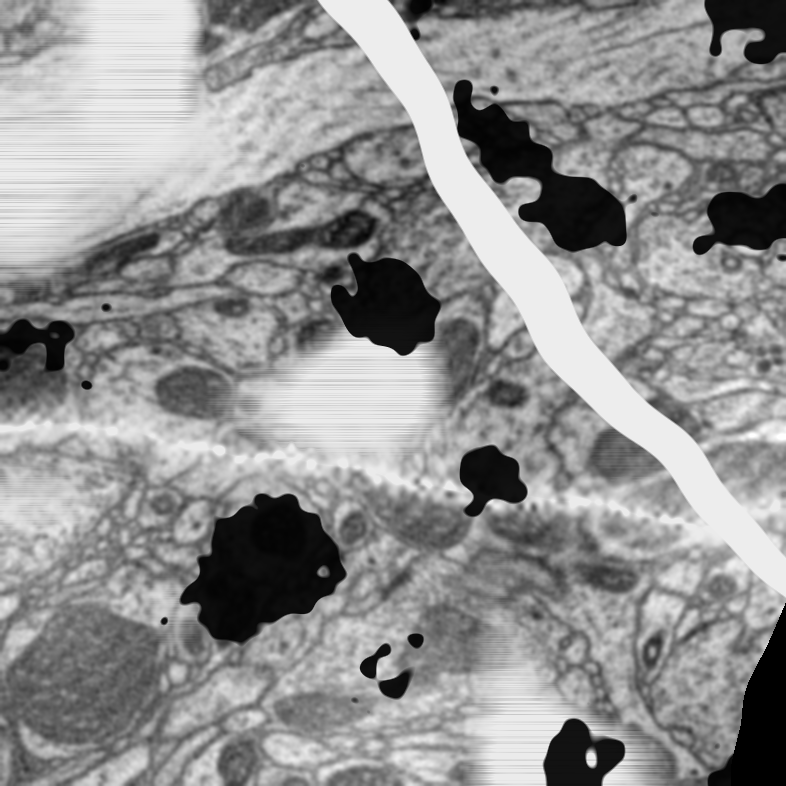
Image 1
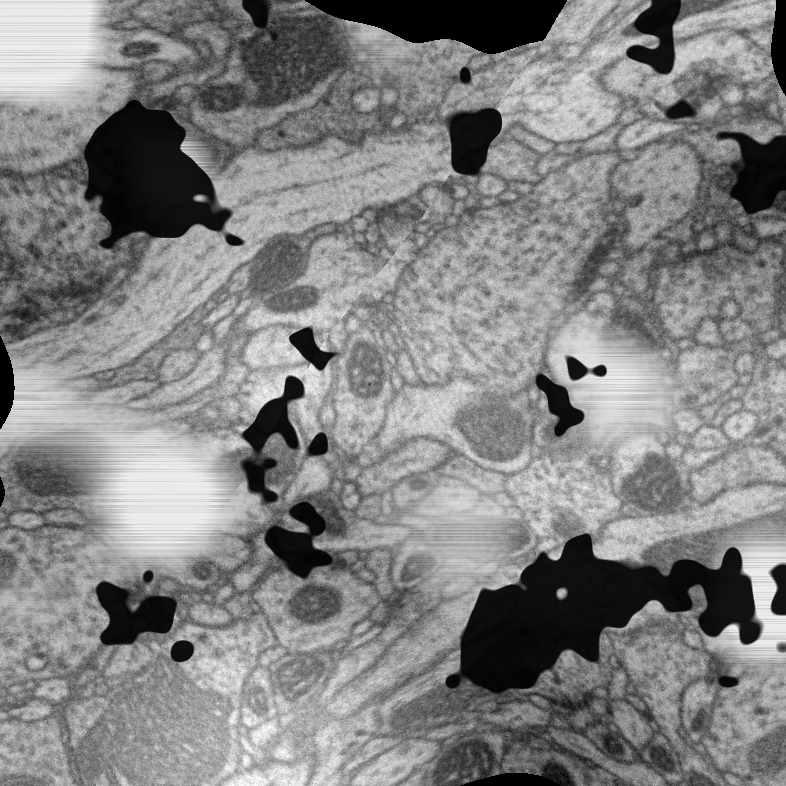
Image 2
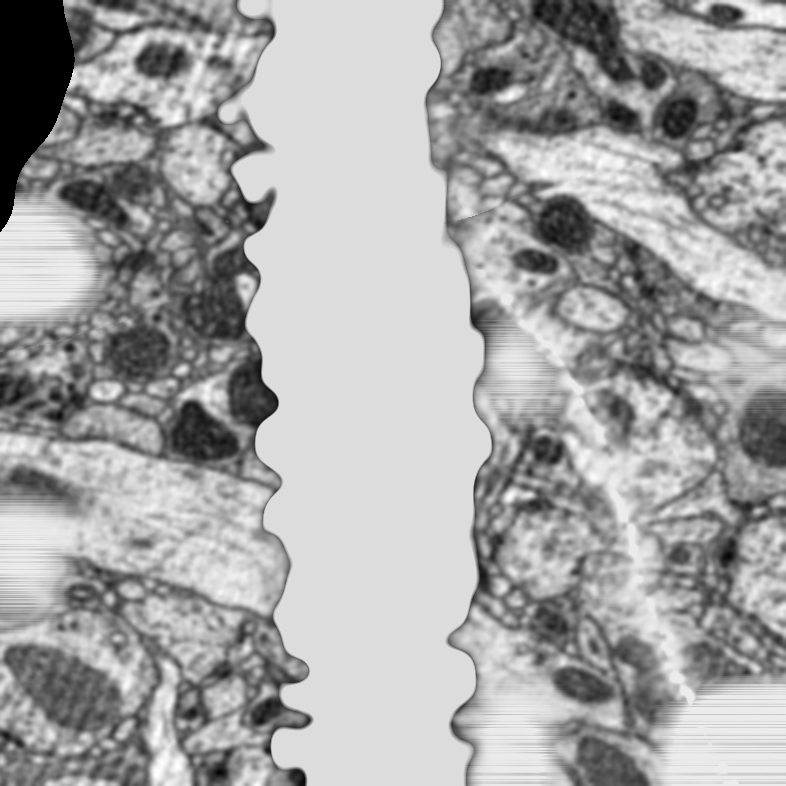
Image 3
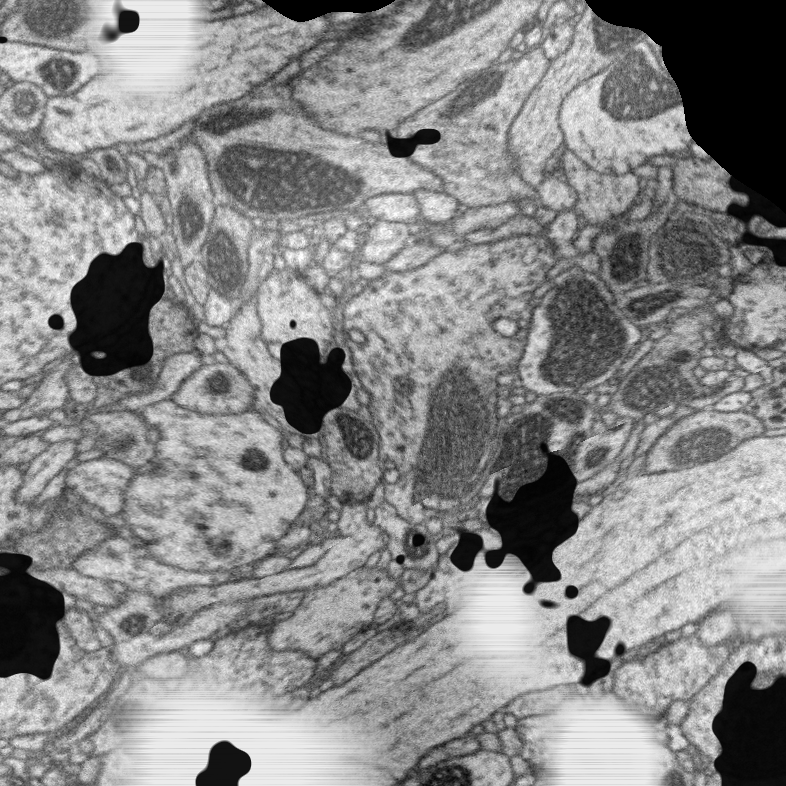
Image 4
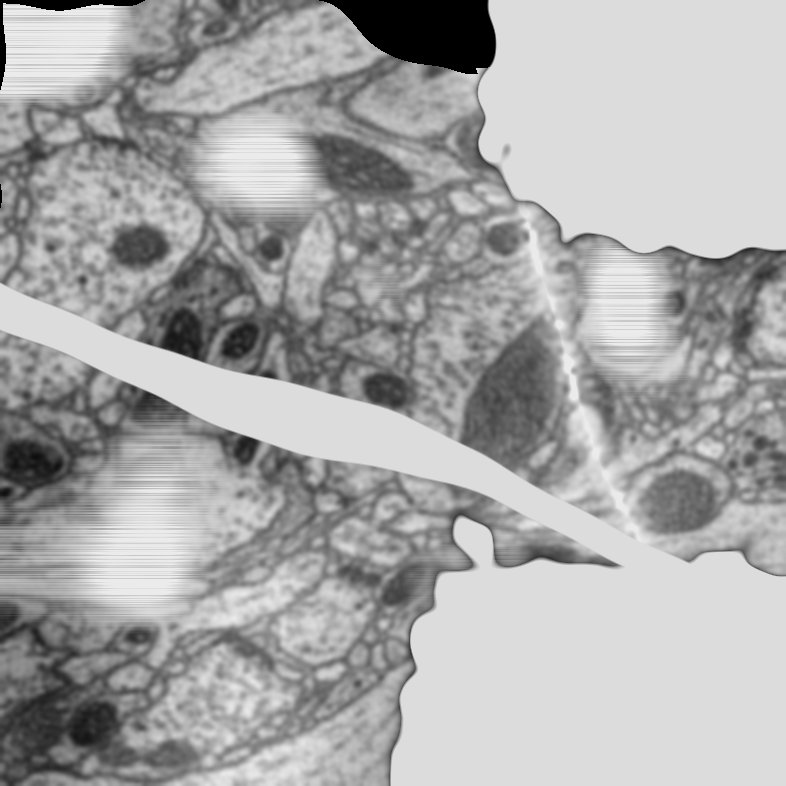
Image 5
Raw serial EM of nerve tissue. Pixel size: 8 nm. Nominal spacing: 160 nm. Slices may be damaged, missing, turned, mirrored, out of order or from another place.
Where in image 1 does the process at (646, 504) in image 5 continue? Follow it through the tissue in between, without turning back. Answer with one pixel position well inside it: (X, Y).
(743, 408)

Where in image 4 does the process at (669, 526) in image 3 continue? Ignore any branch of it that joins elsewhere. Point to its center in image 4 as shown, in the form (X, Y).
(72, 581)

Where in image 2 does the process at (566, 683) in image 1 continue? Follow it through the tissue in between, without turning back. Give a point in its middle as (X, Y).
(628, 721)

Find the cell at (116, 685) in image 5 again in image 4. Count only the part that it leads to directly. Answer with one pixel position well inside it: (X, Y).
(171, 665)

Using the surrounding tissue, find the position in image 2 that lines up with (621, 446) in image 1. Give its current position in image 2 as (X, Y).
(672, 490)

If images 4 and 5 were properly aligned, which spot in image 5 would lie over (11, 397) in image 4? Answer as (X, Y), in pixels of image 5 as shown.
(54, 407)

